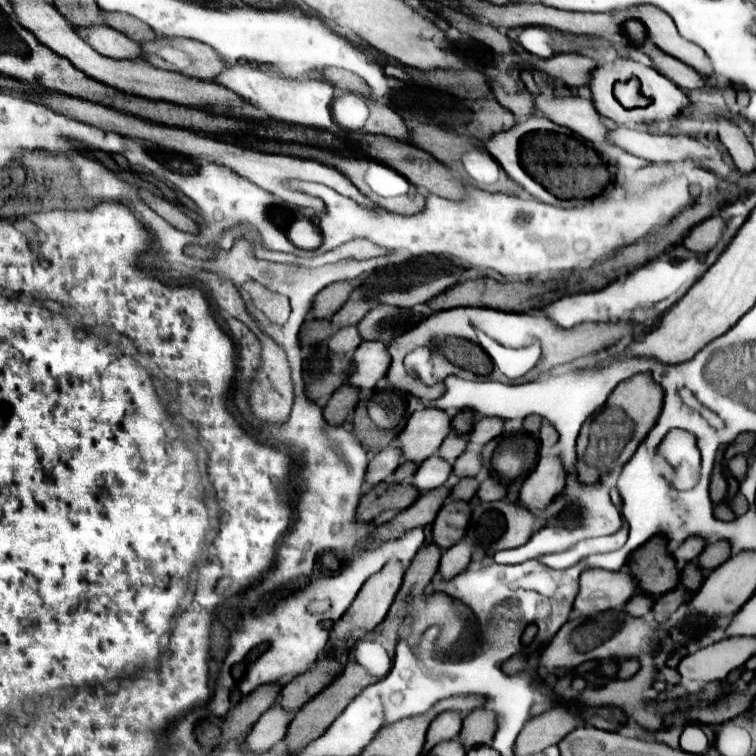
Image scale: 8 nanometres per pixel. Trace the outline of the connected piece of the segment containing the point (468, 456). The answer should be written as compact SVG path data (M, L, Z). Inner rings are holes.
M466 450L454 462L454 474L458 474L460 478L476 476L480 470L482 470L482 454L480 454L480 450Z

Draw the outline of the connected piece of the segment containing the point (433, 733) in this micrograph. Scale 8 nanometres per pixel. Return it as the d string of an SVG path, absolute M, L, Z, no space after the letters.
M442 712L438 714L430 728L428 728L428 736L426 736L426 746L424 750L428 752L432 746L436 746L438 742L442 740L450 740L450 738L458 738L460 734L460 728L462 728L462 716L458 712Z

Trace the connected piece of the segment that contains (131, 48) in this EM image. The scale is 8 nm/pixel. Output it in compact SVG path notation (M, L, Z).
M96 24L88 28L74 28L76 34L86 40L96 52L110 56L110 58L140 58L140 46L138 42L130 40L122 32L106 26L106 24Z

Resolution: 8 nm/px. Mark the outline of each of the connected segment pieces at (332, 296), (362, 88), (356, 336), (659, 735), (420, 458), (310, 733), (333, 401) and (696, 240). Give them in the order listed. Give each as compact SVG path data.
M348 280L330 284L328 288L324 288L324 292L320 292L316 296L314 306L312 306L312 316L316 316L316 318L334 316L334 312L348 300L352 290L354 290L354 286Z
M328 68L328 72L322 72L322 76L324 76L326 82L330 82L330 84L332 84L334 88L338 88L338 90L360 92L360 94L364 94L364 96L370 96L370 88L366 86L366 82L364 82L360 76L348 72L348 70Z
M344 326L340 328L328 342L330 350L338 352L338 354L352 354L362 342L360 332L356 332L356 326Z
M672 726L668 730L656 732L656 740L664 742L664 744L670 744L672 748L676 748L678 746L678 738L680 738L680 732L682 732L682 726Z
M422 408L408 418L406 428L398 436L404 458L420 464L438 452L440 444L452 430L452 416L440 408Z
M350 660L350 662L346 664L344 672L340 674L340 678L336 678L328 688L324 688L318 696L314 696L308 704L304 704L304 706L296 712L296 716L294 716L294 720L292 720L290 728L288 728L288 750L290 750L290 752L296 752L296 750L300 750L304 744L308 744L308 742L314 740L316 736L320 736L320 734L332 724L332 720L348 706L348 702L350 702L364 686L368 686L368 684L372 684L372 682L376 682L376 678L368 676L364 668L360 668L354 660Z
M342 384L330 398L324 408L324 416L332 424L342 424L350 412L356 408L360 398L360 388L352 388L352 384Z
M712 216L688 232L688 236L684 238L684 246L692 252L706 254L720 244L726 228L728 228L728 224L724 222L722 216Z

